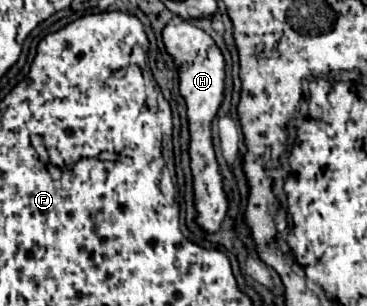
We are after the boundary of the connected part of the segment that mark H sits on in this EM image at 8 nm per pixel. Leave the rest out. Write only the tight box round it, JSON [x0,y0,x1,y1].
[163,20,229,232]

